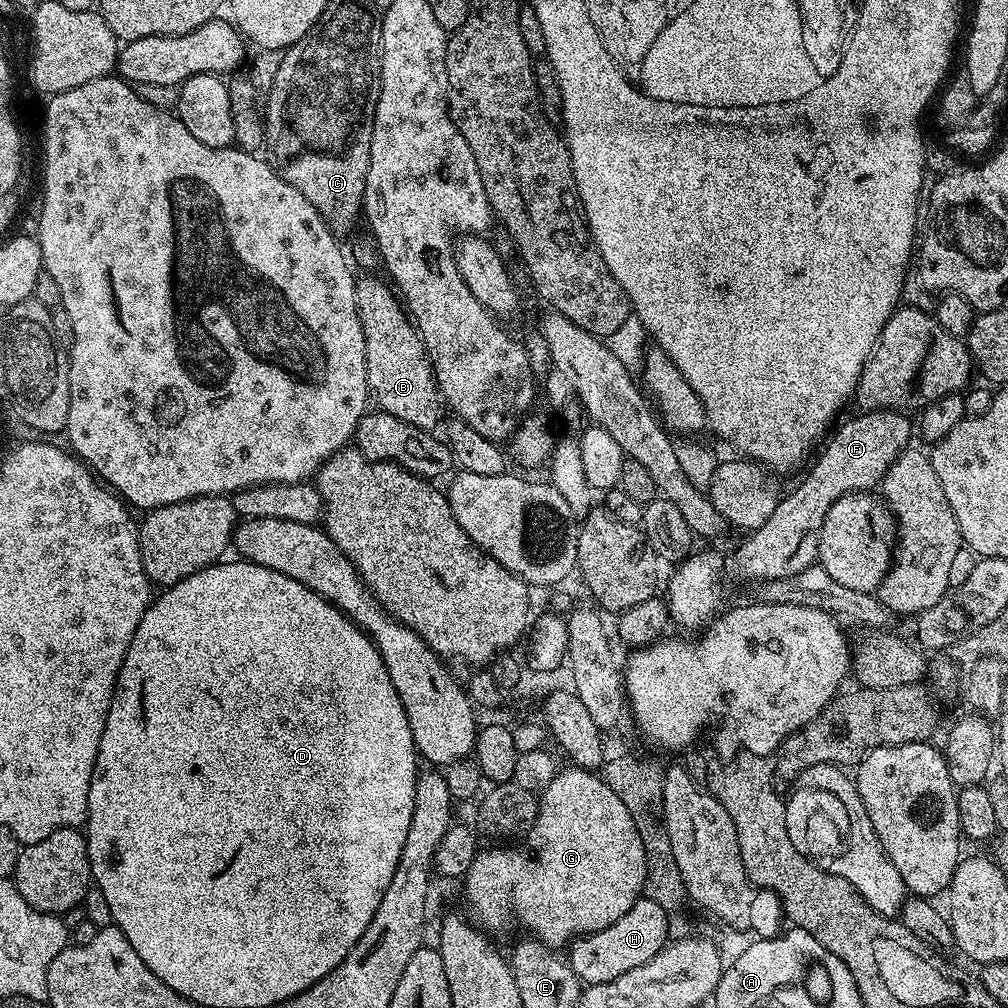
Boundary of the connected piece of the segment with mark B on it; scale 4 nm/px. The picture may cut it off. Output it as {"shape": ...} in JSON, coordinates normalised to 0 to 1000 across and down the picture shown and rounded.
{"shape":[[[369,272],[358,273],[353,279],[353,299],[355,300],[355,315],[359,319],[359,331],[363,335],[363,375],[366,390],[375,400],[376,408],[391,411],[391,415],[399,415],[399,419],[407,419],[413,425],[432,426],[437,417],[438,394],[429,374],[429,361],[421,352],[421,341],[417,330],[413,328],[396,293],[384,281],[372,278]]]}

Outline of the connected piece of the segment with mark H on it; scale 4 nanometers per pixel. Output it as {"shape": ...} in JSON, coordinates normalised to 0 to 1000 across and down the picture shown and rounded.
{"shape":[[[636,891],[609,915],[609,919],[601,919],[601,923],[587,925],[583,929],[568,932],[565,937],[567,945],[562,948],[567,957],[569,966],[580,977],[596,976],[597,974],[609,974],[617,970],[629,958],[637,958],[645,954],[645,950],[658,942],[660,937],[664,936],[663,916],[665,907],[652,895]]]}

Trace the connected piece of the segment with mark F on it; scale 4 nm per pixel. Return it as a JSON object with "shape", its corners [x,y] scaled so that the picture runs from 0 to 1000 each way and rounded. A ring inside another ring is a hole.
{"shape":[[[896,408],[853,409],[848,412],[820,434],[819,439],[813,445],[813,453],[812,453],[813,448],[809,453],[810,461],[795,474],[794,481],[783,492],[775,491],[770,497],[768,510],[764,510],[764,514],[760,514],[760,518],[756,518],[754,524],[745,525],[739,531],[742,533],[731,542],[730,563],[740,574],[755,577],[783,573],[784,570],[790,570],[793,566],[807,563],[813,551],[813,527],[815,518],[819,518],[819,510],[823,510],[823,502],[827,502],[831,494],[841,492],[845,488],[860,488],[868,485],[868,480],[870,483],[876,477],[881,463],[892,454],[898,444],[906,439],[907,421],[897,414],[900,412]]]}

